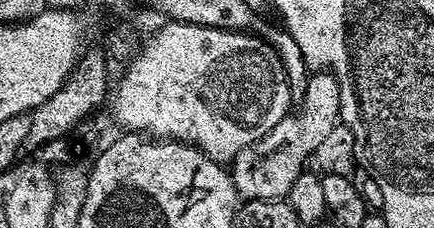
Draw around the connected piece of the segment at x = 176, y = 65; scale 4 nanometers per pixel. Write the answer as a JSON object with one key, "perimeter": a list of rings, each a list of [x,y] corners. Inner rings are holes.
{"perimeter":[[[165,23],[165,26],[138,48],[117,89],[116,120],[126,130],[140,131],[153,139],[184,141],[195,145],[209,157],[236,158],[250,148],[271,127],[290,112],[289,77],[281,57],[265,41],[248,37],[245,31],[222,31],[202,25]]]}

